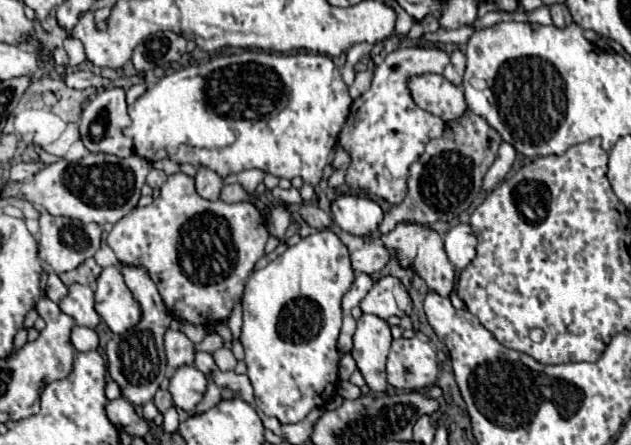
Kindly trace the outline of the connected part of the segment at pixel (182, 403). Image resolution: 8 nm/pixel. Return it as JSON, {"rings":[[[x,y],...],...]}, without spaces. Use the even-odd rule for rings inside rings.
{"rings":[[[181,366],[171,376],[169,392],[173,396],[173,402],[177,408],[189,414],[193,414],[195,406],[203,400],[205,390],[207,390],[207,378],[195,366]]]}

